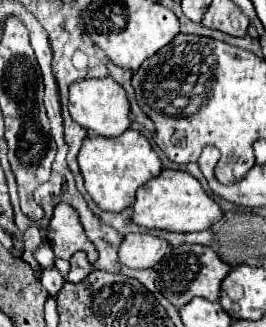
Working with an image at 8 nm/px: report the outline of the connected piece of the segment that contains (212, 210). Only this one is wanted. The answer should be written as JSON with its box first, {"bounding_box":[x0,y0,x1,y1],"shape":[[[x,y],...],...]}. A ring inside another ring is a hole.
{"bounding_box":[131,170,223,232],"shape":[[[163,170],[157,178],[141,186],[141,190],[137,190],[135,194],[135,202],[131,210],[133,210],[131,220],[137,226],[151,230],[167,230],[167,232],[207,230],[223,216],[219,204],[205,194],[199,180],[195,180],[189,172],[183,170]]]}

